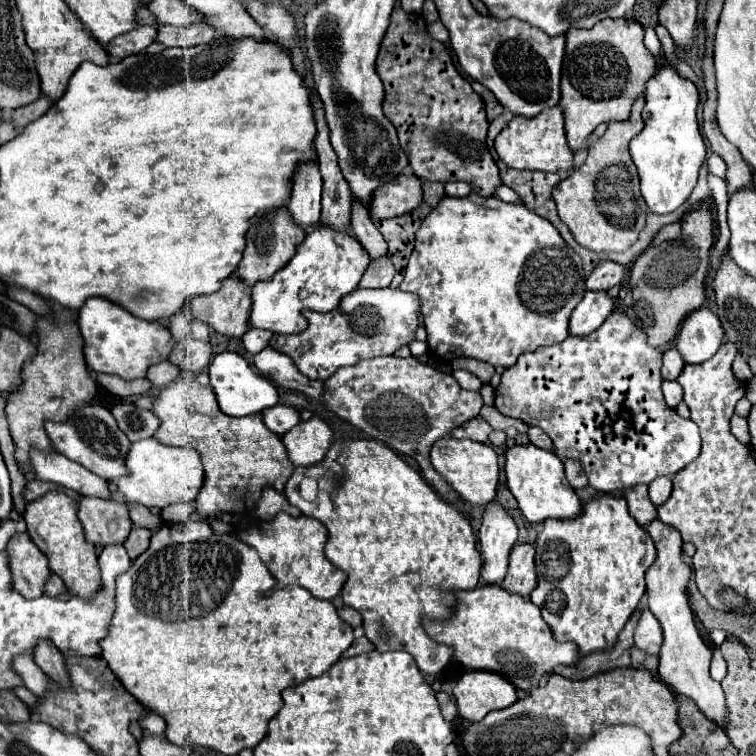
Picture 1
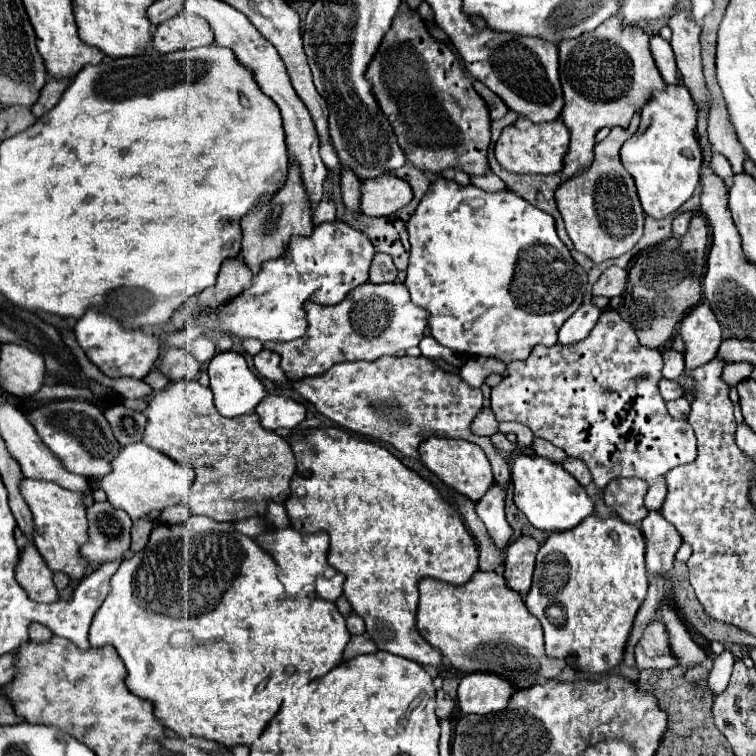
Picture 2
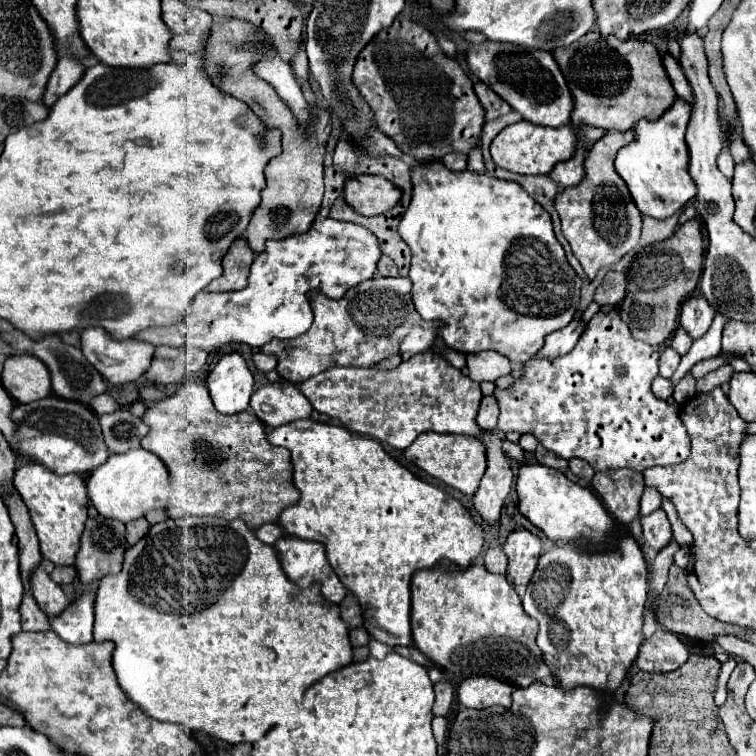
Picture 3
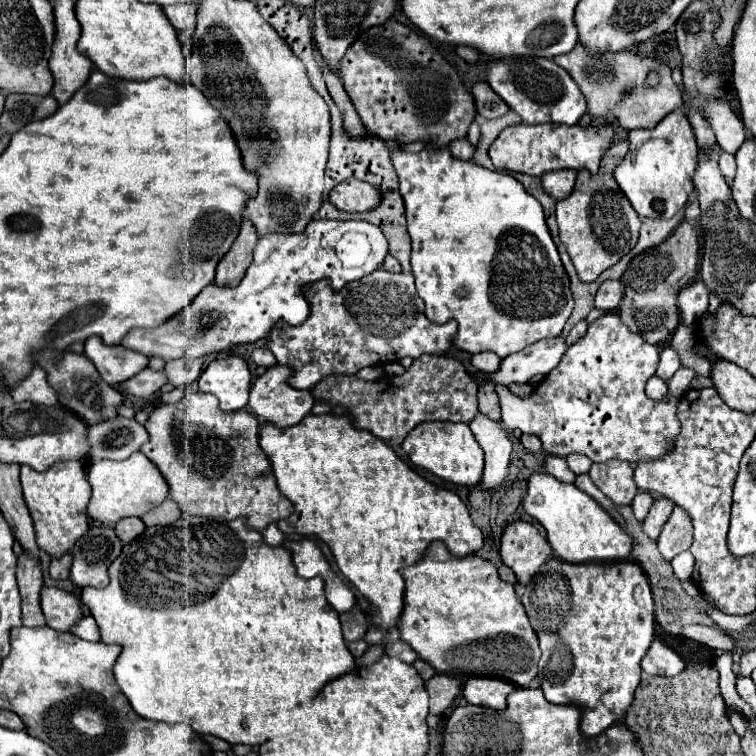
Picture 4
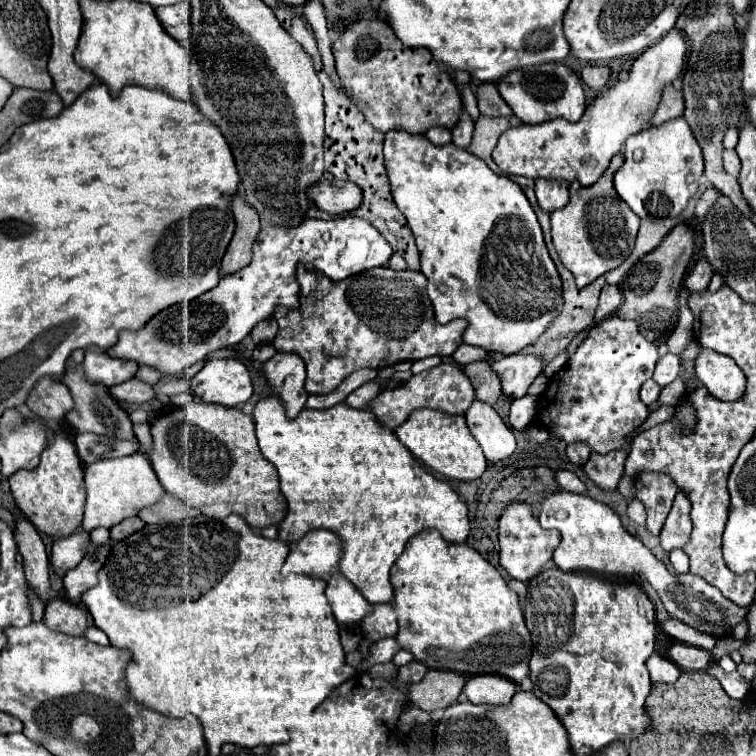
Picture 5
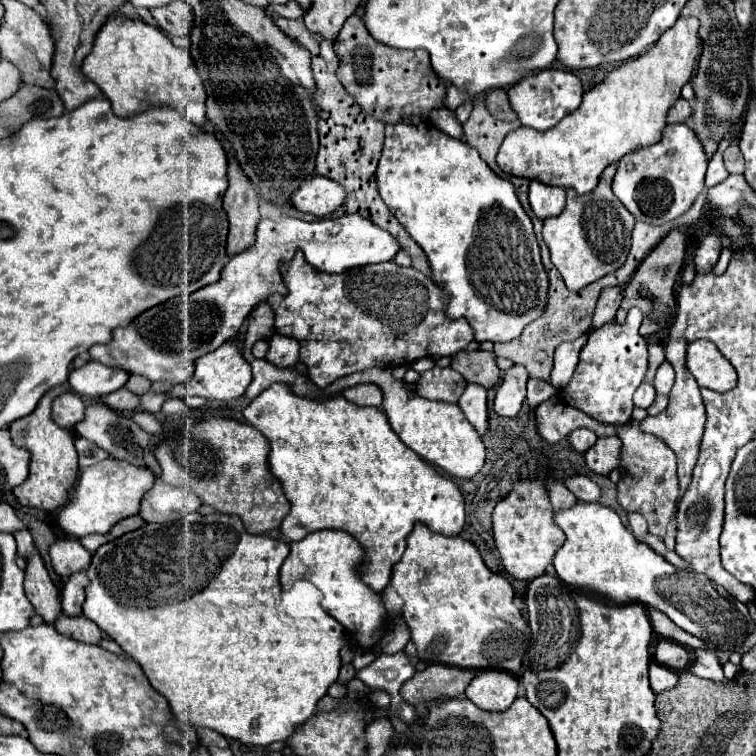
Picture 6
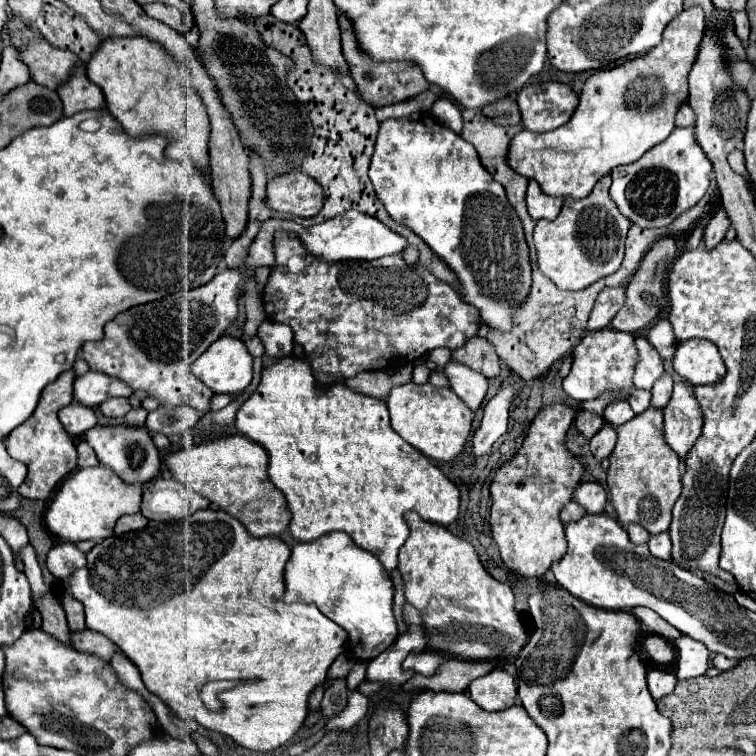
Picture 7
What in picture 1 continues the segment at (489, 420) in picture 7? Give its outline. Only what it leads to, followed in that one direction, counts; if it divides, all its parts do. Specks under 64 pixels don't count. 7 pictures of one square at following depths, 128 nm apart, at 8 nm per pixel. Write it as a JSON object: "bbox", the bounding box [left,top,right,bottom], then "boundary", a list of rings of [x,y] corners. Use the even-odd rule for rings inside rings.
{"bbox":[570,290,614,336],"boundary":[[[588,290],[582,302],[574,308],[570,318],[570,334],[572,336],[586,336],[602,326],[602,322],[614,310],[614,298],[606,290],[592,292]]]}

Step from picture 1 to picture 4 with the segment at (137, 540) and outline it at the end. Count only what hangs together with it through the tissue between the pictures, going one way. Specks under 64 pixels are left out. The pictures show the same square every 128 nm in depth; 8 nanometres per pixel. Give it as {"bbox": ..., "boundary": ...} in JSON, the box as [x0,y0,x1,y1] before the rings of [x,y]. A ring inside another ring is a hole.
{"bbox":[114,518,144,544],"boundary":[[[124,518],[124,520],[120,520],[116,526],[114,526],[114,530],[116,530],[116,534],[118,534],[118,538],[124,542],[124,544],[128,544],[128,542],[132,542],[136,536],[140,536],[142,532],[144,532],[144,522],[140,520],[140,518]]]}

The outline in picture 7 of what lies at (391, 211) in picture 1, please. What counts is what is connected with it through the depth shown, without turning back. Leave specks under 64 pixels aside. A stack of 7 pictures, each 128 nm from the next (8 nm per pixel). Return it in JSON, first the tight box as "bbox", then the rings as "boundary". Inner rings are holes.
{"bbox":[266,172,324,218],"boundary":[[[294,172],[268,182],[266,204],[272,210],[310,218],[322,210],[324,190],[314,178],[302,172]]]}

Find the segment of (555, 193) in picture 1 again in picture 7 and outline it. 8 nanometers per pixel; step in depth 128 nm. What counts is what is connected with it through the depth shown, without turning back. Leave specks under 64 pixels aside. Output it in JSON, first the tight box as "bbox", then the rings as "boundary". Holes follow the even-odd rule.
{"bbox":[534,176,630,290],"boundary":[[[604,176],[596,182],[590,196],[584,200],[572,200],[568,196],[556,220],[538,220],[536,224],[534,242],[540,270],[562,290],[584,290],[592,282],[614,274],[622,264],[630,220],[612,204],[608,186],[610,176]]]}

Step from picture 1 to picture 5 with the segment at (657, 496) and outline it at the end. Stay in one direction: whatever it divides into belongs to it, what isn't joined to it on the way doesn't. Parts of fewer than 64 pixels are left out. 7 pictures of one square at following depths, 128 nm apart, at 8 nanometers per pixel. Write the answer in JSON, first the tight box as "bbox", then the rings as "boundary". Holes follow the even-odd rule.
{"bbox":[628,498,646,526],"boundary":[[[634,498],[634,500],[628,504],[628,518],[630,518],[632,522],[640,524],[640,526],[646,524],[646,510],[644,510],[644,504],[642,504],[640,500]]]}

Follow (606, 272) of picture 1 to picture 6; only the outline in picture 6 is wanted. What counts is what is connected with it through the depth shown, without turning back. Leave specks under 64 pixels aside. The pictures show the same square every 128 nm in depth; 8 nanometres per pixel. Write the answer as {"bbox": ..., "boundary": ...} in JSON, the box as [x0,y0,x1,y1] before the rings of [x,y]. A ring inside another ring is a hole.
{"bbox":[592,288,622,328],"boundary":[[[604,288],[594,312],[594,320],[592,326],[600,328],[606,322],[612,322],[616,316],[616,310],[620,308],[622,302],[622,290],[620,288]]]}

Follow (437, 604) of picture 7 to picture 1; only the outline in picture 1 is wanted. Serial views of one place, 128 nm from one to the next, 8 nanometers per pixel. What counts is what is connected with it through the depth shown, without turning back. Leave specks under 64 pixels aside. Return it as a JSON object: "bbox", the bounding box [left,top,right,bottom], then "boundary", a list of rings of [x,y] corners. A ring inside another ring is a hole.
{"bbox":[424,586,580,690],"boundary":[[[476,586],[470,592],[458,592],[454,614],[446,622],[426,620],[424,628],[436,642],[454,648],[454,656],[468,670],[490,670],[504,676],[520,690],[538,686],[540,678],[556,664],[578,664],[580,652],[572,642],[556,642],[552,630],[544,622],[540,608],[516,594],[508,594],[500,586]]]}

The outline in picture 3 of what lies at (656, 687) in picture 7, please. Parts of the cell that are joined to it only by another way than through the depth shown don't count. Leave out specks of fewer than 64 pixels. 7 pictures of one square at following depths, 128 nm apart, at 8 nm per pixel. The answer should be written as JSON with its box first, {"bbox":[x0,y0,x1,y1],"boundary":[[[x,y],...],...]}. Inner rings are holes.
{"bbox":[636,628,688,672],"boundary":[[[658,628],[642,642],[636,666],[646,672],[672,672],[678,670],[688,660],[688,656],[688,648],[674,632]]]}

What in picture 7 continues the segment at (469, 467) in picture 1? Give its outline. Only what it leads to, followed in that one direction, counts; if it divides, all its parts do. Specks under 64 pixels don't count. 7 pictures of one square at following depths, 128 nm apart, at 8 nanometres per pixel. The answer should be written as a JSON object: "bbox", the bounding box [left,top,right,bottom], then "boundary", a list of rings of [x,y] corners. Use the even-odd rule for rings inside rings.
{"bbox":[386,382,474,462],"boundary":[[[414,382],[394,386],[386,398],[386,406],[394,432],[424,456],[438,462],[450,462],[464,452],[474,414],[450,388],[436,388],[428,382],[422,386]]]}

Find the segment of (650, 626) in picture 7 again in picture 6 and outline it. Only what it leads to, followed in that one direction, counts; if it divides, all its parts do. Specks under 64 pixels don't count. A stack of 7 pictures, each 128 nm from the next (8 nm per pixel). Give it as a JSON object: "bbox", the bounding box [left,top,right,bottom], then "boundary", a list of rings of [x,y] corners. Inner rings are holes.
{"bbox":[650,610,706,648],"boundary":[[[650,610],[650,620],[652,620],[654,630],[656,630],[660,636],[664,636],[664,638],[668,638],[668,640],[674,640],[674,642],[678,642],[678,644],[682,644],[682,646],[686,646],[686,648],[706,648],[704,640],[700,640],[700,638],[684,632],[682,628],[678,628],[678,626],[676,626],[666,614],[662,614],[660,610]]]}

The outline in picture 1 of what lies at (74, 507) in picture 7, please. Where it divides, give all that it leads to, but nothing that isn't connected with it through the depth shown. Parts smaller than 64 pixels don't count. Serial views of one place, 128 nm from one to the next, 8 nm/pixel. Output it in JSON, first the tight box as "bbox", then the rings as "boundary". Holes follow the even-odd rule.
{"bbox":[116,438,204,508],"boundary":[[[156,438],[138,440],[132,444],[126,466],[132,474],[116,480],[116,486],[126,502],[144,504],[148,508],[170,506],[176,502],[192,502],[204,482],[204,466],[196,448],[188,446],[164,446]]]}

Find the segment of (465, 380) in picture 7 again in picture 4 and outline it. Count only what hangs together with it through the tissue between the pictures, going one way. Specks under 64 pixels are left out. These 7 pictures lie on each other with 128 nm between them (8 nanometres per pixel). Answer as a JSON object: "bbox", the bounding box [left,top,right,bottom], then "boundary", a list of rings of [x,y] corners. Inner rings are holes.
{"bbox":[468,414,512,492],"boundary":[[[478,414],[468,426],[486,454],[486,466],[480,488],[484,492],[498,492],[508,482],[512,440],[500,422],[488,420],[484,414]]]}

